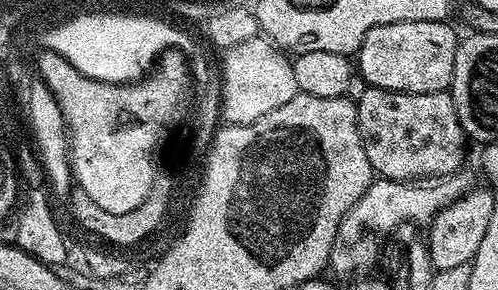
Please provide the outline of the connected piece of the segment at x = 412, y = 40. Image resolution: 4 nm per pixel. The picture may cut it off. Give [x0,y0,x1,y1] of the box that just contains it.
[356,21,460,93]

